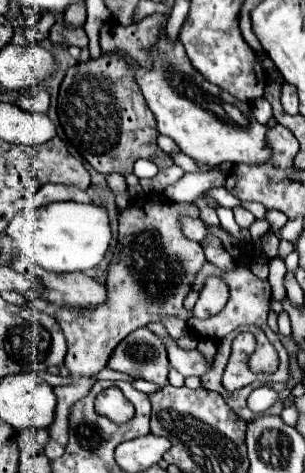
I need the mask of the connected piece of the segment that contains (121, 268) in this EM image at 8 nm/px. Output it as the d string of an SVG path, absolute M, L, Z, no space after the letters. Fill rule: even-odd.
M138 201L130 209L120 213L120 237L118 249L108 269L108 299L104 305L94 309L72 309L62 315L58 305L46 301L28 301L26 305L34 311L46 311L52 315L68 343L66 355L66 369L74 382L71 385L54 387L56 393L56 421L48 429L50 439L58 441L60 445L68 443L68 417L70 407L78 399L85 397L91 387L91 377L102 371L114 351L114 347L130 335L138 327L146 327L148 323L160 321L164 315L176 315L180 319L188 319L182 301L186 293L192 289L192 281L200 267L204 265L206 257L202 245L190 241L180 231L178 215L198 217L198 207L182 207L182 203L144 203Z

